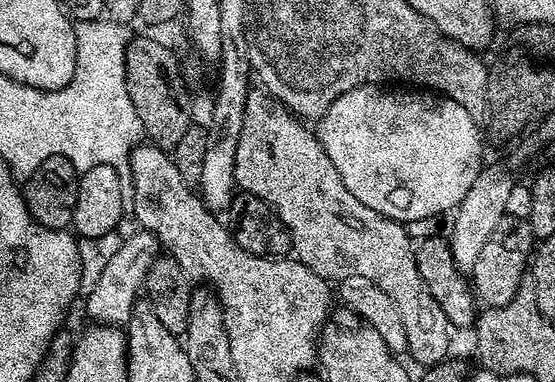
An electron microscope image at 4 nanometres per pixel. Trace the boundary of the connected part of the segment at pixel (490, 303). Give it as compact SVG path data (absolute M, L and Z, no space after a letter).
M506 214L501 221L497 221L497 229L493 229L493 234L489 236L488 243L485 244L480 256L477 257L477 265L473 265L473 269L469 273L469 282L478 302L488 308L509 305L509 301L513 301L513 297L521 285L521 277L528 274L529 264L536 246L537 240L528 220Z

